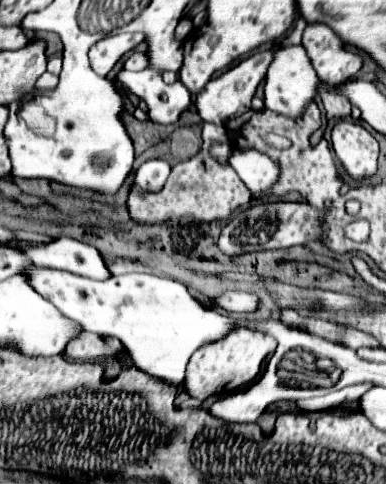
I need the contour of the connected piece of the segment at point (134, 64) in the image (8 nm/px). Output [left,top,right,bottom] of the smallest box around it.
[125,52,149,70]

